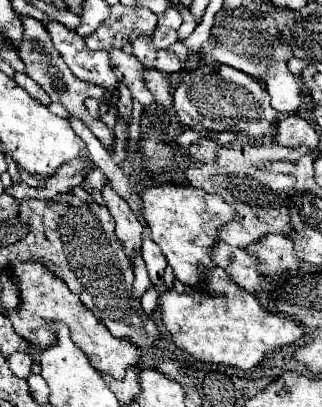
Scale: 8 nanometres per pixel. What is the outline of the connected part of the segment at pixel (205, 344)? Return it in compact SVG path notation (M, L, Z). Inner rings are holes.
M221 268L211 270L209 290L197 290L197 294L179 294L167 290L159 298L163 322L171 332L173 342L189 352L193 358L209 364L233 366L239 370L255 368L263 358L267 358L275 348L293 344L305 336L303 328L283 314L265 310L253 294L245 294L229 274ZM223 274L223 280L221 280ZM241 308L241 310L239 310Z

